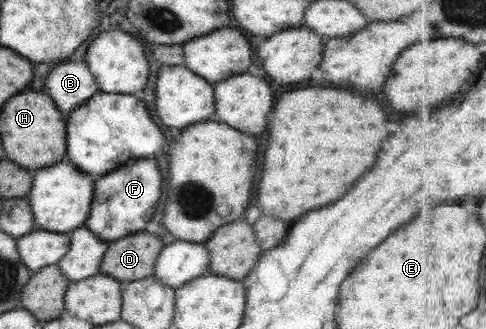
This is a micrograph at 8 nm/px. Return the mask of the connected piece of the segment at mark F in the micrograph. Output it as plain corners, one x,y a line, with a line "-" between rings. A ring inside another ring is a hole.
135,159
125,161
120,167
94,178
94,195
84,222
88,232
94,233
104,243
118,240
128,233
145,231
144,223
150,219
157,207
162,187
162,177
152,159

